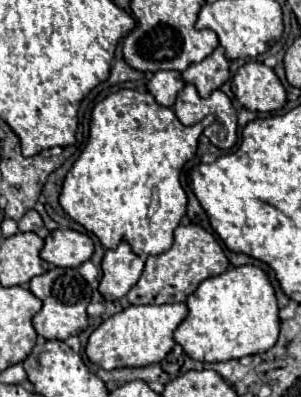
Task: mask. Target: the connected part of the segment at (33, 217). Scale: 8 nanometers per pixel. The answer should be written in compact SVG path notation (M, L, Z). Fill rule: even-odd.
M28 210L20 220L18 220L18 230L20 232L38 232L42 228L42 218L36 210Z

